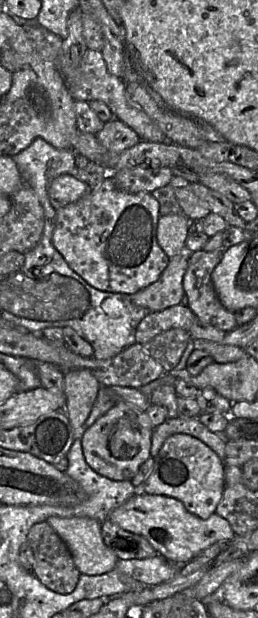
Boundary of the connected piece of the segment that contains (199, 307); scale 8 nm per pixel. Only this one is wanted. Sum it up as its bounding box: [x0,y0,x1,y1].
[183,250,239,333]

